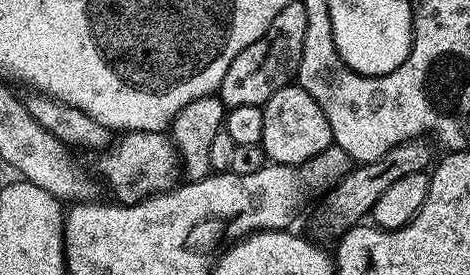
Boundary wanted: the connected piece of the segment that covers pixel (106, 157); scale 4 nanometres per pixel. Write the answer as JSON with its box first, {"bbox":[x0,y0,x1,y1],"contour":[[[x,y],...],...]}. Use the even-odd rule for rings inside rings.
{"bbox":[97,132,183,205],"contour":[[[123,132],[108,149],[101,150],[97,176],[114,192],[113,200],[123,205],[132,205],[146,197],[167,193],[175,188],[183,176],[182,158],[174,146],[174,138],[165,132]]]}

